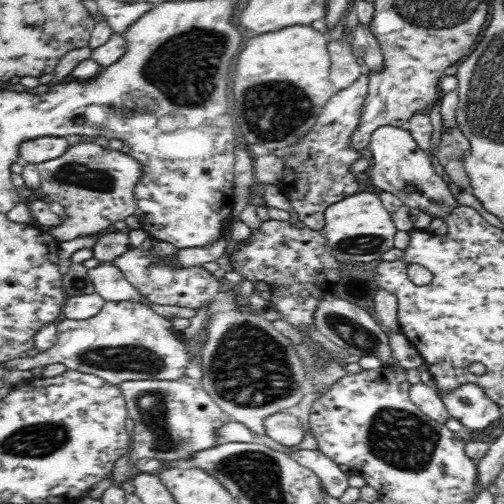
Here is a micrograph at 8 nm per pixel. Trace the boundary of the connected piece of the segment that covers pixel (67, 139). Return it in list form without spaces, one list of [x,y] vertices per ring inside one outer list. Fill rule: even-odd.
[[[40,136],[34,140],[26,140],[20,144],[19,162],[43,163],[47,160],[54,160],[58,156],[62,156],[66,152],[66,148],[78,144],[78,142],[92,142],[92,138],[84,138],[84,136]]]

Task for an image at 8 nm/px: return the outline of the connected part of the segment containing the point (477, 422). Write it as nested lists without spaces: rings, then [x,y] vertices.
[[[460,384],[440,396],[452,418],[459,420],[470,431],[481,431],[496,422],[502,412],[477,384]]]

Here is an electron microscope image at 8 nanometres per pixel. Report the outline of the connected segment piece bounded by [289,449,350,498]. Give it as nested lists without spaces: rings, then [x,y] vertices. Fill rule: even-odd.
[[[296,449],[289,455],[302,466],[314,471],[332,498],[340,498],[344,491],[350,487],[348,485],[349,473],[343,472],[338,464],[324,453],[320,453],[318,450]]]

